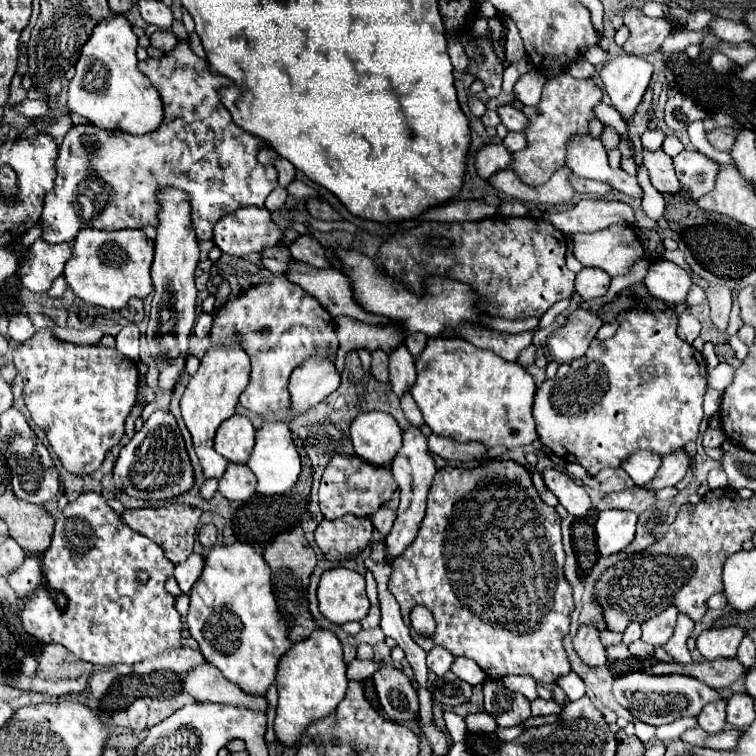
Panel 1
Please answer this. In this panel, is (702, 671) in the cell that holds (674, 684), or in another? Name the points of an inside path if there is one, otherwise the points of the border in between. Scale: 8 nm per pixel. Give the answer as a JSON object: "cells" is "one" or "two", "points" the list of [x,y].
{"cells":"two","points":[[649,672],[652,675],[687,675],[717,690]]}

